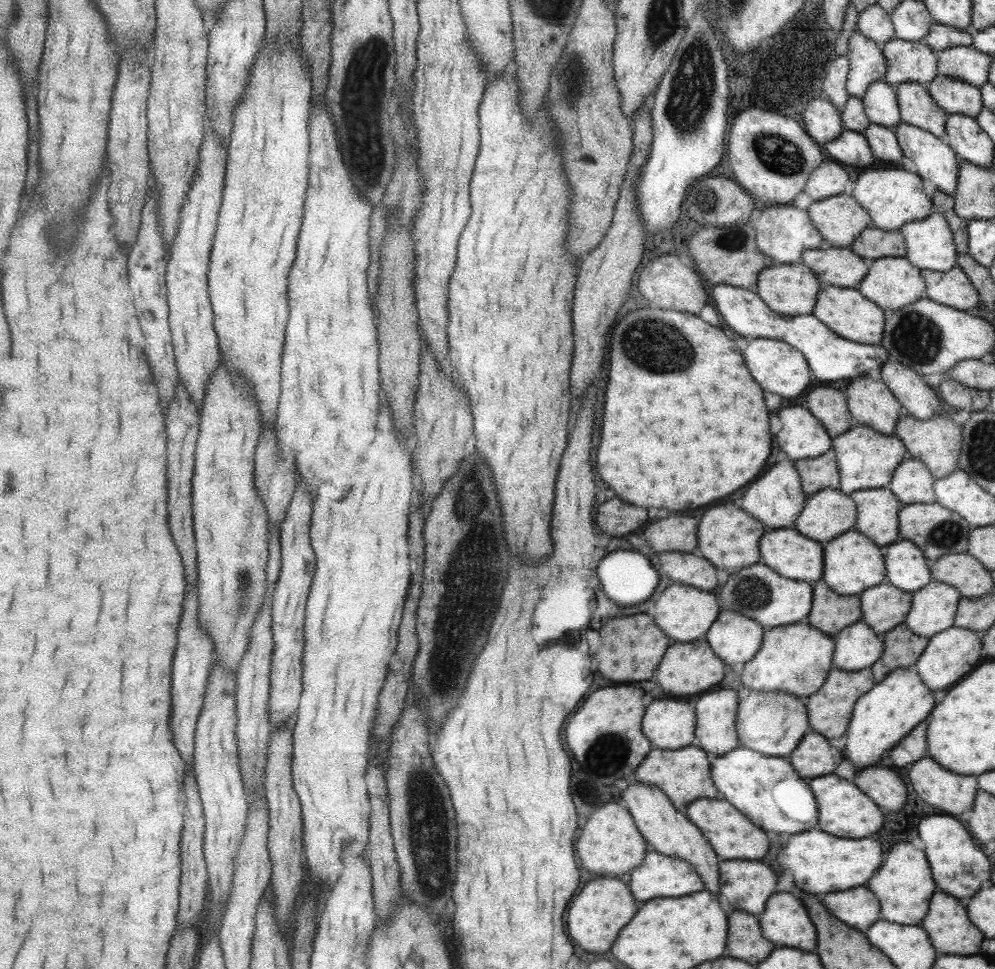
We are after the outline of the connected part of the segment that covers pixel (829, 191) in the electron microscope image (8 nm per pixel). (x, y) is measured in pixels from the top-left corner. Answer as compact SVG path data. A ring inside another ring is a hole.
M823 160L812 170L803 187L803 193L814 201L835 197L843 193L843 186L849 180L845 170L835 160Z

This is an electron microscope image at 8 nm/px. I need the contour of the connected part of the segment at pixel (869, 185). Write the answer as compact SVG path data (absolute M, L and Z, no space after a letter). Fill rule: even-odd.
M907 164L903 168L865 168L854 180L851 197L870 216L870 226L883 231L898 231L907 222L919 221L933 212L931 199L923 193L919 175Z

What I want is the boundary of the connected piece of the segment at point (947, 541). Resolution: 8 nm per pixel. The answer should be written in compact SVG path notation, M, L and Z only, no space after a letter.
M935 502L904 505L898 512L898 533L901 538L913 542L929 561L946 554L965 553L971 529L970 524L956 512Z

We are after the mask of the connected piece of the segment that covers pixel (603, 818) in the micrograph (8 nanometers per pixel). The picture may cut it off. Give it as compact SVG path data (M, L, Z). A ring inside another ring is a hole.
M609 802L595 810L589 820L585 822L585 828L575 842L575 852L581 862L581 866L593 874L625 874L631 872L644 859L649 850L646 840L639 834L631 815L625 806L619 802Z

